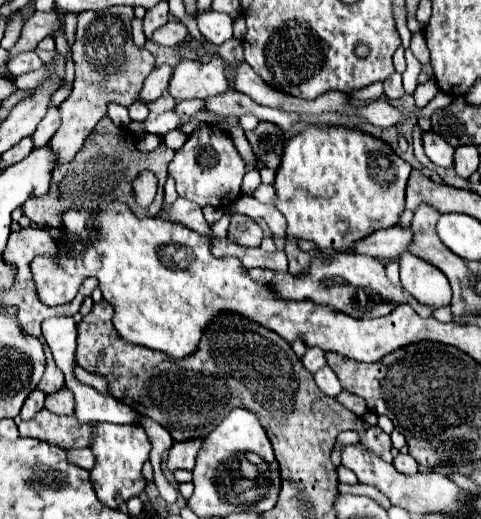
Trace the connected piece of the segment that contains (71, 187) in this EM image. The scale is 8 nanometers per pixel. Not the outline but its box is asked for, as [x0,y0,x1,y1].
[22,116,174,228]

